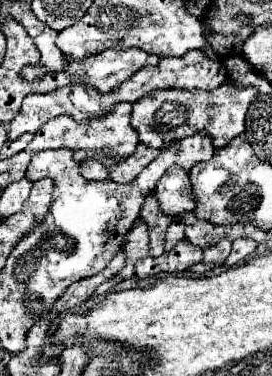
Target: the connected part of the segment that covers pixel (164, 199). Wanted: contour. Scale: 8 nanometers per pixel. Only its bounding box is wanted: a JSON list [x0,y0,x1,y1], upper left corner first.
[155,166,196,217]

